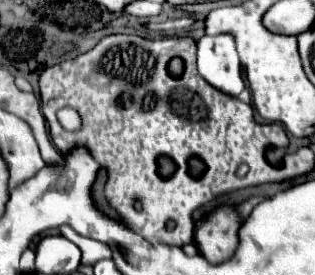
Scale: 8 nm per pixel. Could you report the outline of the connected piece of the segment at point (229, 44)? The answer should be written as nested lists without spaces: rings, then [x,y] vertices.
[[[231,34],[203,36],[197,42],[197,70],[205,82],[223,94],[237,98],[245,90],[235,38]]]

